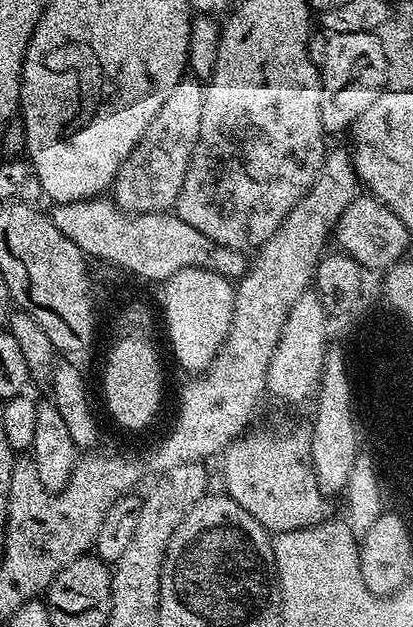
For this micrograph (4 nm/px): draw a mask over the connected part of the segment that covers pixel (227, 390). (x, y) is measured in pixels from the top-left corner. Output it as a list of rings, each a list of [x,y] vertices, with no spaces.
[[[330,149],[313,186],[299,204],[295,204],[283,224],[279,224],[271,240],[257,247],[245,274],[236,283],[229,335],[241,338],[241,346],[245,346],[249,354],[245,354],[245,358],[241,358],[241,354],[233,354],[233,358],[229,358],[229,354],[225,354],[225,358],[214,358],[209,366],[213,370],[213,382],[201,382],[201,386],[197,386],[197,390],[201,390],[201,402],[193,398],[185,414],[175,414],[173,431],[157,450],[159,461],[177,466],[180,462],[206,460],[212,454],[220,455],[226,446],[246,433],[253,409],[261,393],[266,393],[265,381],[271,356],[279,344],[283,324],[287,324],[291,304],[310,289],[317,265],[326,253],[325,245],[331,242],[331,235],[336,231],[343,212],[358,197],[359,179],[350,151]]]

